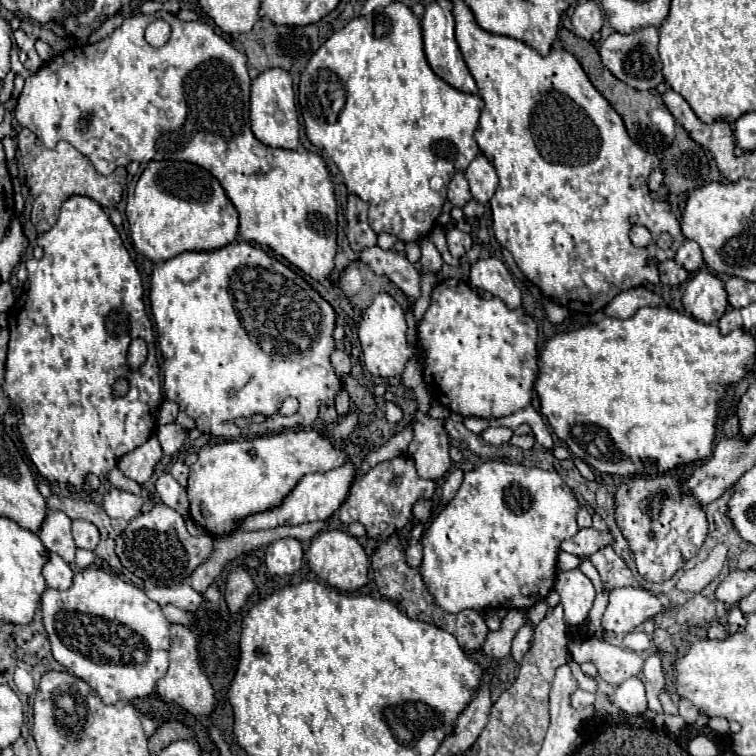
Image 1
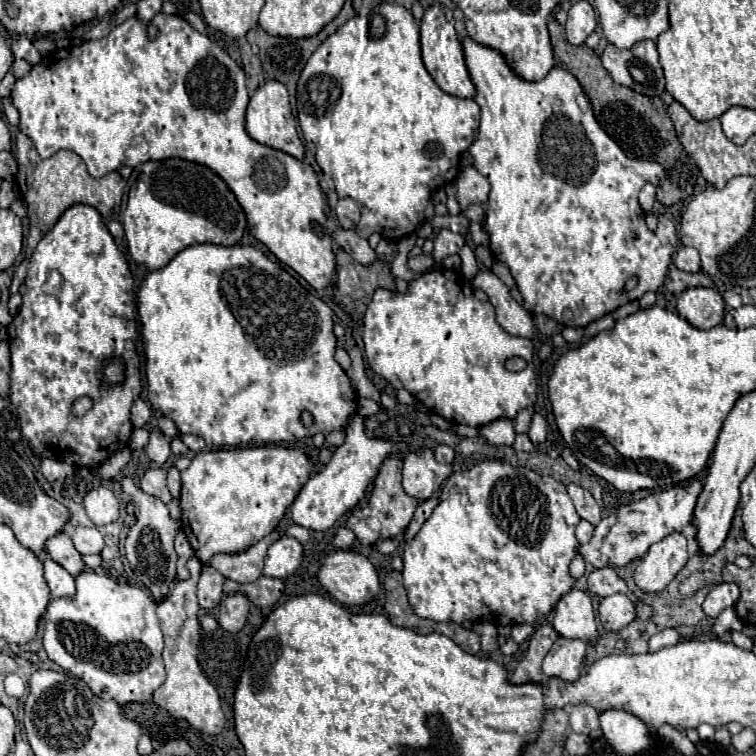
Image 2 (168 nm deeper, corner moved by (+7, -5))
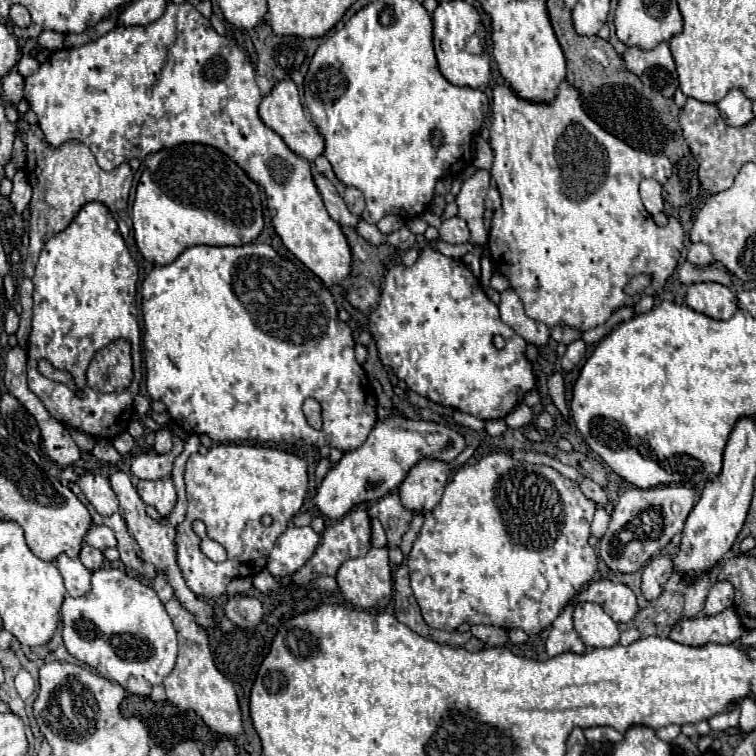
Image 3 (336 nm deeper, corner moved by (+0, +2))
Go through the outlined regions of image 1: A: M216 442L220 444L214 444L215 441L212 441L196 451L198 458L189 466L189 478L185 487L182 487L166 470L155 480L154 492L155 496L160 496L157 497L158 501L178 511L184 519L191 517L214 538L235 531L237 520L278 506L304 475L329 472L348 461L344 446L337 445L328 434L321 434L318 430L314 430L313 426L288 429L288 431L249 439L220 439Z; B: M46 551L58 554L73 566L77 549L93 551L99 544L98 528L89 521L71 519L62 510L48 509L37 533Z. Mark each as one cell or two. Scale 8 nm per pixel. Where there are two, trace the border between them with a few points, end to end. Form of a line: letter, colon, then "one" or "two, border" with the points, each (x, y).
A: two, border (185, 487), (188, 502), (190, 516)
B: two, border (72, 519), (70, 533), (77, 548)

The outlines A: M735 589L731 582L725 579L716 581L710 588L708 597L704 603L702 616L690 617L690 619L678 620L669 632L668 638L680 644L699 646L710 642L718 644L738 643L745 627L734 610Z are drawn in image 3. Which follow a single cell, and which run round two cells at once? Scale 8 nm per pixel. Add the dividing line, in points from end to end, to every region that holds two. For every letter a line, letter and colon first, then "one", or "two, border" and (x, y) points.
A: two, border (733, 607), (726, 607), (713, 615), (703, 614)

